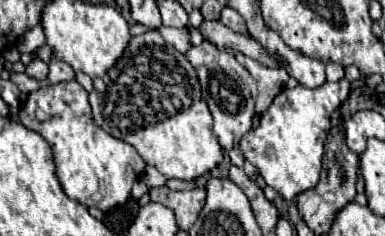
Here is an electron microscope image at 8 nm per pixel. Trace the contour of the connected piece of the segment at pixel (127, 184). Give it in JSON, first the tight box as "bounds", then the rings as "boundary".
{"bounds":[19,79,145,211],"boundary":[[[75,79],[57,85],[43,85],[43,91],[37,89],[29,93],[19,111],[19,123],[39,133],[51,145],[63,191],[69,199],[79,201],[85,207],[109,211],[123,205],[131,195],[133,181],[145,169],[145,161],[133,151],[133,147],[113,139],[93,123],[87,91]]]}

